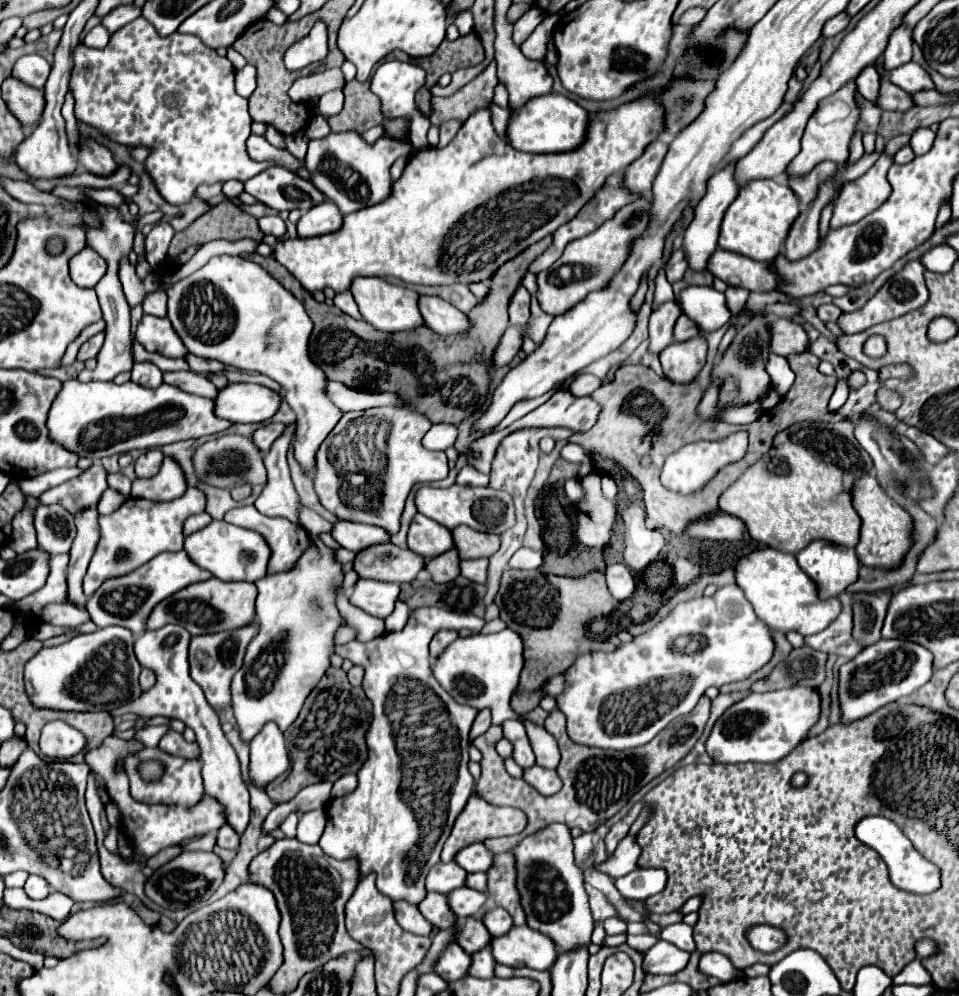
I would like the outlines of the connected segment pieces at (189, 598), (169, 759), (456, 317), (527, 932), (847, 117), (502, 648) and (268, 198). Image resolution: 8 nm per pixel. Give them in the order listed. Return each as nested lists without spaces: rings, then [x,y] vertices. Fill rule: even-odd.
[[[210,578],[204,582],[190,584],[182,592],[162,600],[148,618],[148,630],[158,630],[166,624],[182,624],[192,636],[236,630],[254,620],[256,614],[256,586],[248,582],[222,582],[218,578]]]
[[[144,748],[136,756],[128,756],[126,758],[126,772],[128,772],[128,778],[130,778],[130,796],[134,800],[138,800],[138,802],[144,802],[144,804],[180,804],[180,806],[192,806],[204,794],[200,768],[202,768],[200,760],[186,760],[186,758],[170,756],[170,754],[162,752],[160,748]],[[148,760],[156,760],[156,762],[160,762],[164,766],[164,772],[162,772],[160,778],[144,780],[140,776],[138,768],[140,768],[142,762],[148,762]]]
[[[420,296],[420,312],[428,328],[442,336],[468,334],[472,328],[472,322],[468,320],[466,312],[452,308],[452,304],[434,296]]]
[[[514,926],[506,936],[492,938],[492,956],[504,966],[526,966],[534,970],[550,970],[558,958],[558,948],[538,930]]]
[[[856,78],[850,80],[850,84],[844,84],[840,92],[834,92],[832,96],[820,100],[816,112],[810,116],[808,126],[802,136],[802,152],[788,164],[786,174],[788,176],[804,176],[812,172],[812,166],[820,164],[822,160],[834,160],[836,164],[844,164],[850,156],[850,142],[856,134],[856,126],[860,120],[860,106],[856,100]]]
[[[510,628],[496,634],[472,634],[456,638],[432,664],[432,674],[440,686],[460,704],[474,706],[476,710],[490,708],[491,724],[501,726],[512,716],[510,694],[518,686],[524,642]]]
[[[270,168],[244,182],[244,190],[274,210],[310,210],[328,200],[308,180],[286,168]]]

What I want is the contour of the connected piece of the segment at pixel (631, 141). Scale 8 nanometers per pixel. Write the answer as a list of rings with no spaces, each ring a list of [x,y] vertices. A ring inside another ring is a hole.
[[[636,100],[624,104],[618,110],[592,114],[586,142],[576,152],[564,154],[526,154],[514,150],[500,140],[492,128],[492,116],[488,110],[476,110],[466,124],[458,130],[456,138],[440,150],[422,150],[408,160],[402,176],[392,184],[392,196],[384,204],[368,206],[352,212],[344,218],[340,230],[314,236],[314,238],[288,238],[278,240],[274,246],[274,260],[310,292],[324,292],[332,288],[336,294],[350,290],[352,280],[358,276],[398,278],[406,284],[444,286],[444,284],[474,284],[490,282],[492,272],[524,252],[524,248],[536,244],[548,234],[554,234],[558,226],[576,216],[580,208],[604,186],[604,180],[612,174],[622,174],[630,162],[634,162],[644,148],[658,138],[662,128],[662,108],[652,100]],[[498,198],[500,206],[484,206]]]

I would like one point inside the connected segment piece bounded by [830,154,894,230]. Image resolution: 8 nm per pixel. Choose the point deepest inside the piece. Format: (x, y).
(861, 196)

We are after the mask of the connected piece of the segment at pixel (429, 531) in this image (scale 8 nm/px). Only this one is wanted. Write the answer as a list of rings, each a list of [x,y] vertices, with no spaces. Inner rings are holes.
[[[416,514],[408,532],[408,548],[426,560],[432,560],[454,548],[452,532],[440,526],[440,522],[434,522],[424,514]]]

